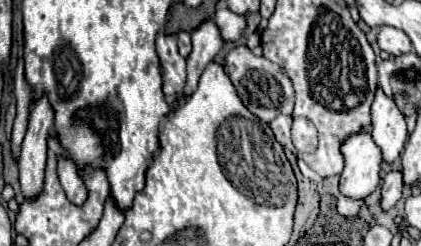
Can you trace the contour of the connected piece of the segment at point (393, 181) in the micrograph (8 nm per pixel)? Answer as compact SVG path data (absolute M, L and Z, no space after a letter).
M391 170L383 178L381 186L381 198L383 198L383 208L389 210L399 198L401 198L401 188L403 188L403 178L399 170Z

